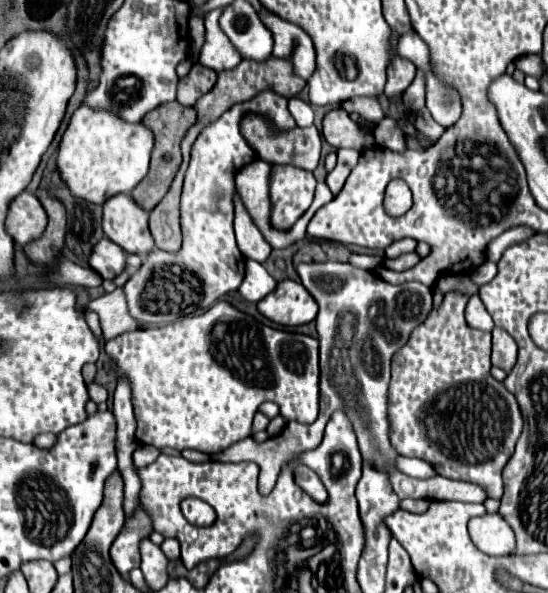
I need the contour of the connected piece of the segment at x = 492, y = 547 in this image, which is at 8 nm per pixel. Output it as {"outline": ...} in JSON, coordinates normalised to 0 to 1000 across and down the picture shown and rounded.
{"outline":[[[887,867],[854,880],[861,914],[887,934],[912,938],[942,927],[942,904],[931,884],[912,867]]]}

